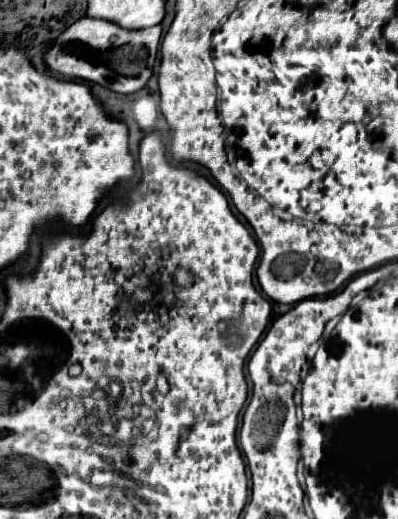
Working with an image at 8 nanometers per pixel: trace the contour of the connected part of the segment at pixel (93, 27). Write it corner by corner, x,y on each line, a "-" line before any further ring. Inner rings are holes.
81,18
53,42
49,52
45,54
45,62
53,74
95,82
119,94
135,94
153,76
159,40
161,40
161,26
151,26
143,30
123,30
121,26
107,20
-
113,36
115,40
119,40
117,46
111,44
-
113,76
121,76
125,80
113,80

